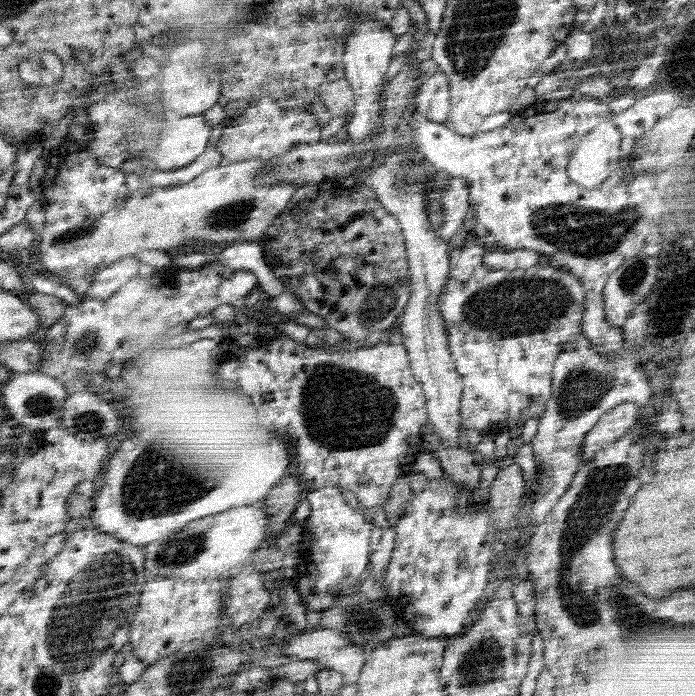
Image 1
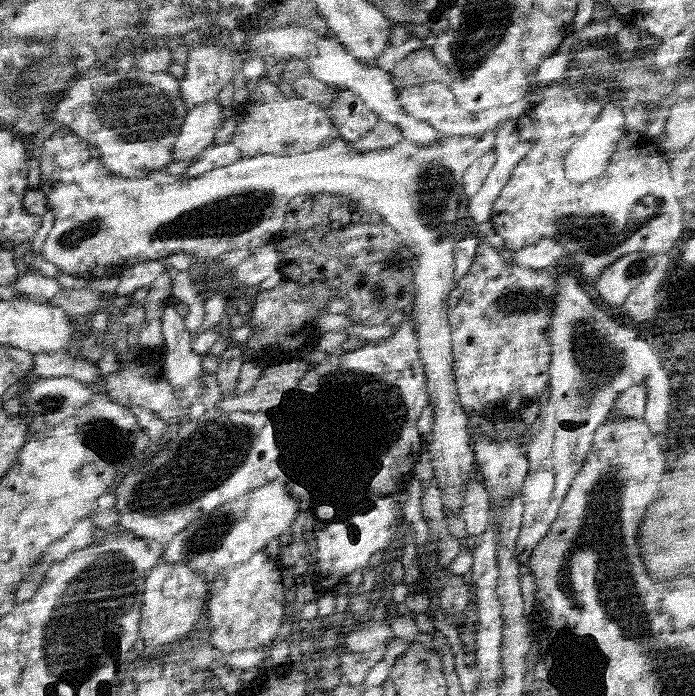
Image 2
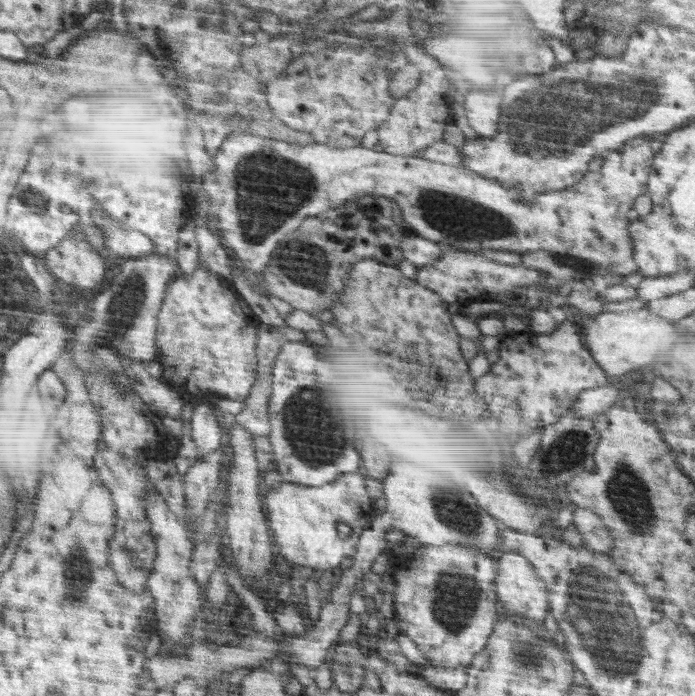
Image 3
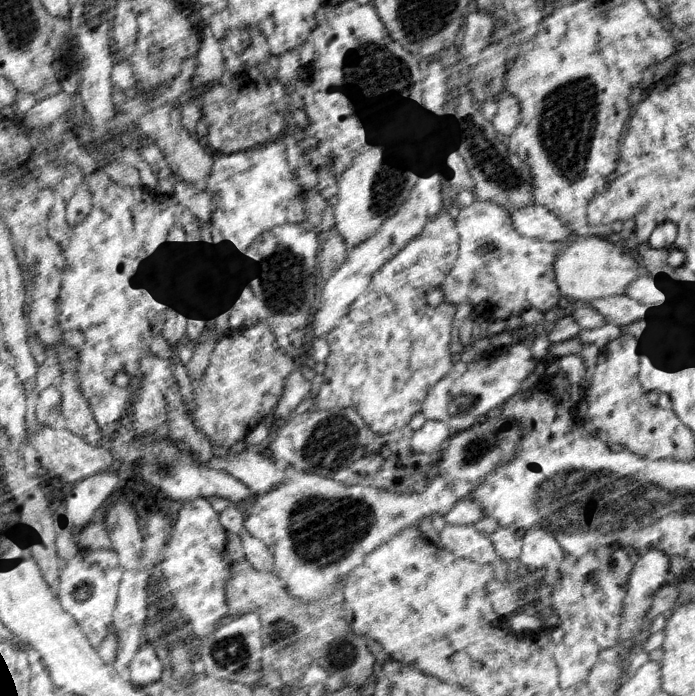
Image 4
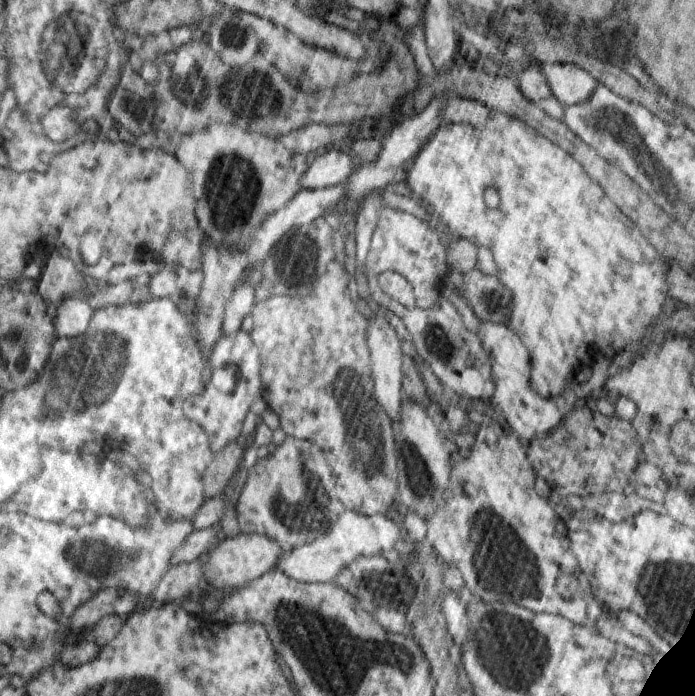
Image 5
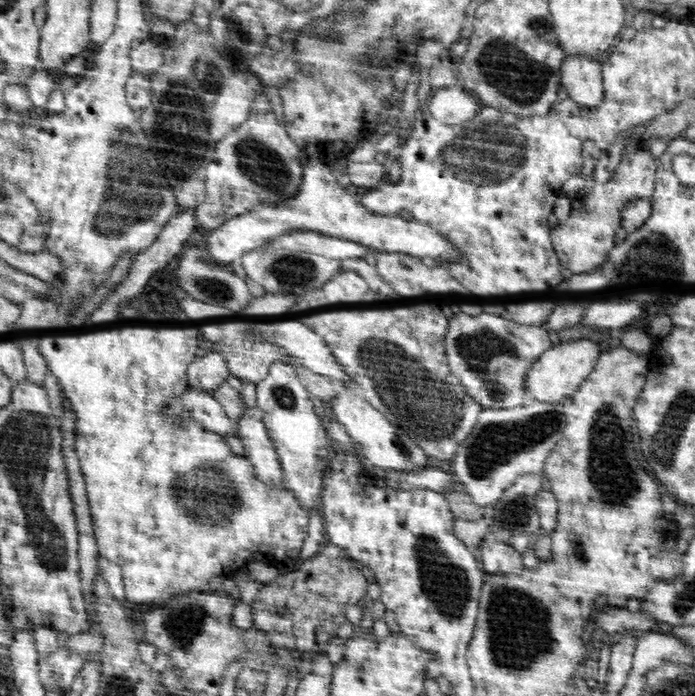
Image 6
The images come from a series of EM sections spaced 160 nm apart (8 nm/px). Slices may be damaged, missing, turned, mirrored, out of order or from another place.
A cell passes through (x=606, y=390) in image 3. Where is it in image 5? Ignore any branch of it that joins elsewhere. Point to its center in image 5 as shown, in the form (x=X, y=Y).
(x=352, y=535)

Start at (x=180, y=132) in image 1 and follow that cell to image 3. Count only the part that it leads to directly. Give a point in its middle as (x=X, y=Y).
(x=483, y=106)

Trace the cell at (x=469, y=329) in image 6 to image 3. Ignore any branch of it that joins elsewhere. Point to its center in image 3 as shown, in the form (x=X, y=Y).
(x=539, y=376)

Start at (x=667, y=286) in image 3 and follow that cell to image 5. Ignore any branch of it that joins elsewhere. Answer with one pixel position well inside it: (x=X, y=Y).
(x=192, y=546)

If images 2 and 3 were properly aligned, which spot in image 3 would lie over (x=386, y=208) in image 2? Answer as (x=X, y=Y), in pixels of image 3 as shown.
(x=308, y=208)

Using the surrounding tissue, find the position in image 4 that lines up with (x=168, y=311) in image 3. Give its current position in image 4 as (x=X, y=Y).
(x=186, y=436)

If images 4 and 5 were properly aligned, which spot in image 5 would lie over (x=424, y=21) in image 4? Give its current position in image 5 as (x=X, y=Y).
(x=507, y=644)

